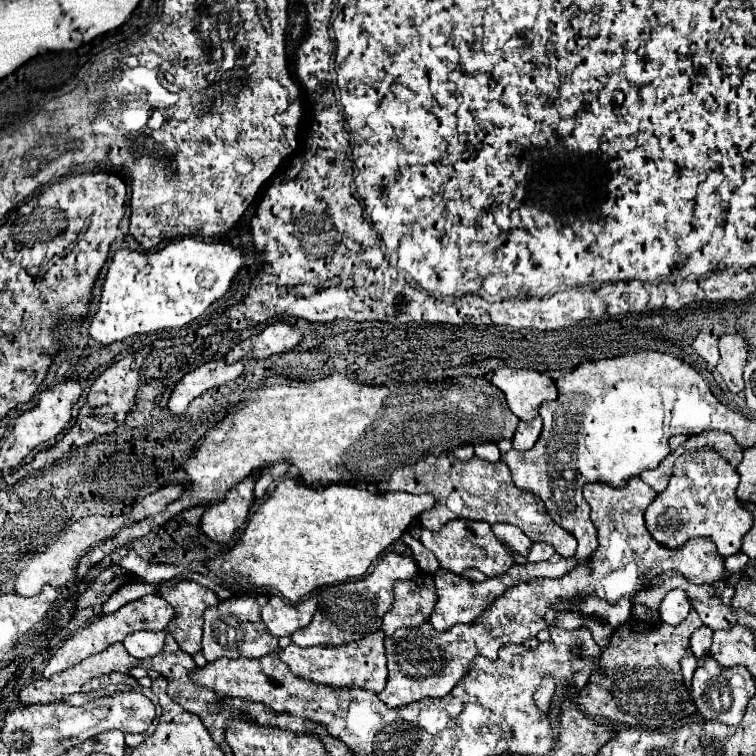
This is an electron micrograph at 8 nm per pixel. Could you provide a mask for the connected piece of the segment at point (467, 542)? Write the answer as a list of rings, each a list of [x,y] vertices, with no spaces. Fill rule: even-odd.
[[[451,520],[447,522],[439,532],[431,532],[431,530],[423,530],[421,532],[421,544],[431,550],[435,554],[435,558],[439,560],[441,568],[447,572],[455,572],[461,574],[467,568],[477,568],[481,570],[487,578],[495,578],[505,574],[513,564],[513,554],[509,552],[507,546],[503,546],[497,536],[493,534],[491,526],[487,522],[475,522],[475,520]]]

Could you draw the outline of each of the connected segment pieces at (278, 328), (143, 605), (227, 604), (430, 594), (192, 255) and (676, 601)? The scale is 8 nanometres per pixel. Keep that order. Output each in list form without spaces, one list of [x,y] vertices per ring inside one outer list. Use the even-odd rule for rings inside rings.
[[[275,322],[275,324],[269,324],[257,336],[251,336],[251,338],[243,340],[243,344],[235,346],[227,354],[227,362],[231,364],[231,362],[239,362],[243,358],[259,358],[259,360],[269,358],[273,354],[281,354],[281,352],[291,350],[299,342],[301,342],[299,330],[295,330],[289,324]]]
[[[147,596],[147,598],[139,598],[135,602],[125,604],[123,608],[119,608],[115,614],[107,614],[103,618],[99,618],[97,622],[89,624],[87,628],[83,628],[81,632],[77,632],[75,636],[71,636],[49,660],[49,664],[43,671],[43,677],[48,679],[57,672],[63,672],[75,664],[79,664],[81,660],[85,660],[91,654],[97,654],[101,650],[105,650],[107,646],[115,644],[115,642],[123,642],[123,638],[127,634],[133,634],[137,630],[151,630],[151,632],[159,632],[165,630],[169,626],[169,622],[175,618],[171,604],[167,604],[167,600],[163,600],[161,596]]]
[[[239,594],[223,600],[203,612],[203,656],[213,662],[225,654],[247,654],[245,658],[261,658],[279,650],[277,638],[267,632],[261,620],[261,606],[267,604],[267,596],[261,594]]]
[[[421,572],[415,580],[395,584],[395,604],[383,616],[381,630],[391,636],[397,628],[419,626],[429,620],[437,602],[433,576]]]
[[[175,238],[165,248],[151,252],[119,248],[103,278],[99,310],[91,316],[89,336],[107,346],[139,332],[185,326],[201,316],[213,300],[221,298],[245,266],[249,264],[243,252],[223,240],[203,242],[197,238]]]
[[[671,590],[665,600],[661,602],[661,608],[659,608],[659,616],[663,622],[675,626],[679,624],[681,620],[685,620],[687,612],[691,610],[691,602],[689,598],[685,596],[683,590]]]

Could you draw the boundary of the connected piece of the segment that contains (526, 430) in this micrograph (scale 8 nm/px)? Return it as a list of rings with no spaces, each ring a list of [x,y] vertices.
[[[539,416],[535,420],[531,420],[531,422],[519,422],[519,428],[515,430],[515,436],[511,438],[511,446],[515,450],[529,450],[537,442],[541,426],[543,424],[541,424]]]

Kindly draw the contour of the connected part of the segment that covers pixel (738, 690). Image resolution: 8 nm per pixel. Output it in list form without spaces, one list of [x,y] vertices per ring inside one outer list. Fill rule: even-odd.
[[[703,656],[695,670],[695,676],[693,676],[691,696],[697,706],[699,716],[703,720],[717,720],[717,722],[723,722],[729,726],[737,726],[743,718],[749,698],[755,696],[755,680],[743,666],[725,668],[725,666],[717,664],[711,656]]]

